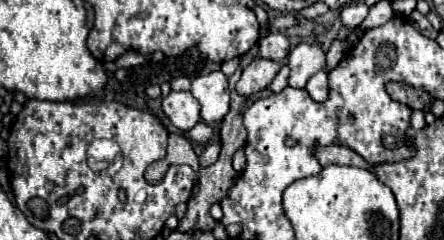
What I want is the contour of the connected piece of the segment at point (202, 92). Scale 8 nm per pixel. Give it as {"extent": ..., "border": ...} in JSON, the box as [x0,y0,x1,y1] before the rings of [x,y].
{"extent":[190,71,230,125],"border":[[[212,71],[210,75],[200,75],[192,79],[190,93],[198,99],[202,107],[200,115],[208,125],[220,123],[230,111],[228,77],[222,71]]]}

